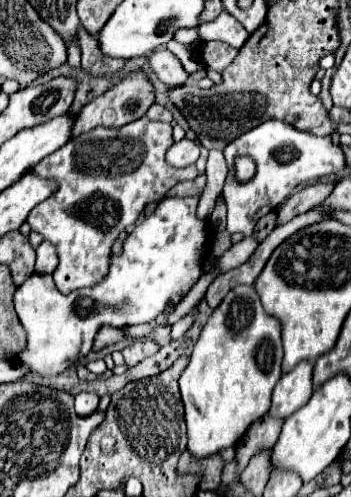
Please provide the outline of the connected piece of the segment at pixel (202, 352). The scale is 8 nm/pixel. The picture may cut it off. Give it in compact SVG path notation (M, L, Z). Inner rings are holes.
M254 285L234 287L224 301L214 309L208 323L204 325L188 367L180 377L180 393L186 407L186 425L188 425L188 449L196 459L204 459L222 451L224 447L236 445L246 429L268 413L272 389L278 383L282 371L282 327L280 321L268 315L256 295Z

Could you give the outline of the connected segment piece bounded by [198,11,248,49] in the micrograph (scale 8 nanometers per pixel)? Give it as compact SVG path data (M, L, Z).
M222 11L214 21L200 25L198 31L200 31L200 37L204 41L218 39L218 41L224 41L224 43L228 43L236 49L240 49L248 39L246 29L232 15L228 15L226 11Z

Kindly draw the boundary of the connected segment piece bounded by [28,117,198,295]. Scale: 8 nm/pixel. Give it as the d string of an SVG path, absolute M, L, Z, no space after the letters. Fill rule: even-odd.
M142 117L124 127L116 127L116 129L96 127L90 133L82 133L80 137L70 139L66 147L42 159L32 169L40 177L50 177L50 179L60 181L60 189L50 199L40 203L34 209L34 215L28 215L28 223L32 231L44 235L44 239L56 245L60 265L54 271L54 281L56 281L56 287L64 295L68 295L70 291L82 289L82 287L92 287L94 283L104 279L104 275L108 273L108 259L112 255L110 249L112 249L114 239L128 225L134 225L134 221L138 219L138 215L148 203L158 201L168 189L172 189L178 183L178 177L180 181L196 179L198 175L196 165L176 169L166 163L164 157L166 157L168 147L172 147L172 143L174 139L172 139L170 123L158 123L158 121L150 121L148 117Z

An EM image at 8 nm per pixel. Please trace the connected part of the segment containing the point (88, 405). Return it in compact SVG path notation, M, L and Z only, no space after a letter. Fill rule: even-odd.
M78 393L76 395L76 413L78 415L92 415L98 407L100 397L96 393Z

